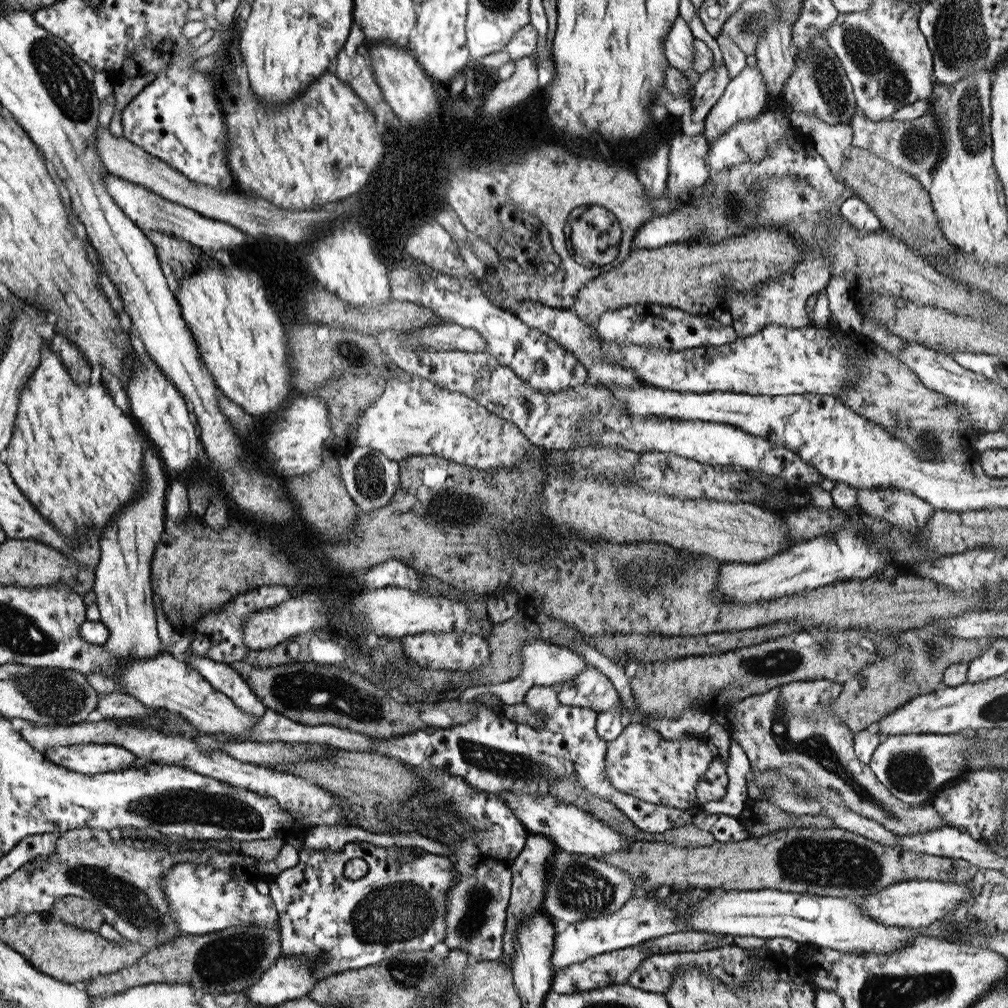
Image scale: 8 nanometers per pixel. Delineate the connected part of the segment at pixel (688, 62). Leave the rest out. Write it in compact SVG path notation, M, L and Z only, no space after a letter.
M681 16L674 21L674 25L664 39L664 54L669 64L683 74L694 66L694 40L690 24Z

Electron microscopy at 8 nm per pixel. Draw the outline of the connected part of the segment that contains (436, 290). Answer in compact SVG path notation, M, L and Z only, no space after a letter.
M417 261L415 267L390 271L389 282L394 299L421 304L440 317L442 322L477 330L486 339L485 352L496 357L498 364L512 369L534 392L556 394L582 386L589 379L584 365L578 363L573 354L541 330L530 328L513 313L492 304L479 285L468 278L437 274L432 267Z

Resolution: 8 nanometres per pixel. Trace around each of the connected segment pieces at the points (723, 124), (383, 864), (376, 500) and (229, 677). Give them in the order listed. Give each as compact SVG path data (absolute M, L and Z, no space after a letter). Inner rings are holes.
M745 67L726 85L721 97L717 97L713 107L707 114L703 134L705 134L708 144L712 144L718 137L724 136L735 124L743 120L756 118L768 107L767 90L763 83L763 76L759 68Z
M358 841L356 843L349 843L338 850L336 853L332 853L332 850L306 850L302 849L300 851L301 859L299 860L297 866L294 869L286 869L280 872L276 876L275 881L271 885L272 900L277 909L277 914L279 915L280 924L280 942L281 951L284 955L301 955L306 952L306 955L312 955L317 962L313 966L313 975L315 976L315 982L322 982L326 980L326 977L337 975L344 971L350 971L357 968L364 968L365 966L378 964L382 960L386 960L390 956L394 956L400 952L414 952L415 950L428 950L436 946L438 942L442 942L446 936L446 926L444 924L444 919L446 919L446 893L454 887L454 883L458 881L458 874L452 870L450 866L450 860L445 856L429 854L420 850L420 853L412 853L412 861L410 863L404 861L404 859L398 859L398 856L402 854L402 848L394 847L391 848L379 848L374 846L374 844L366 843L364 841ZM352 858L358 858L366 861L368 864L368 874L365 877L360 878L360 880L348 880L344 875L345 866Z
M356 447L338 459L341 479L352 501L362 513L386 507L400 484L399 461L386 458L380 451L369 447Z
M190 655L185 660L210 681L214 688L229 696L238 708L257 718L257 722L264 716L267 706L262 704L262 701L251 691L248 683L231 665L196 655Z

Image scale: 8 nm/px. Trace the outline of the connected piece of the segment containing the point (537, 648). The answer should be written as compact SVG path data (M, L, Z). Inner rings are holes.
M531 640L525 646L522 646L522 666L520 674L511 681L502 682L498 684L478 685L466 688L462 694L457 698L466 703L474 697L491 693L498 696L504 705L513 705L522 703L526 692L532 688L532 686L551 686L558 682L566 682L567 680L574 680L587 666L591 665L587 663L580 654L573 652L568 647L558 646L551 642L544 642L543 640Z

